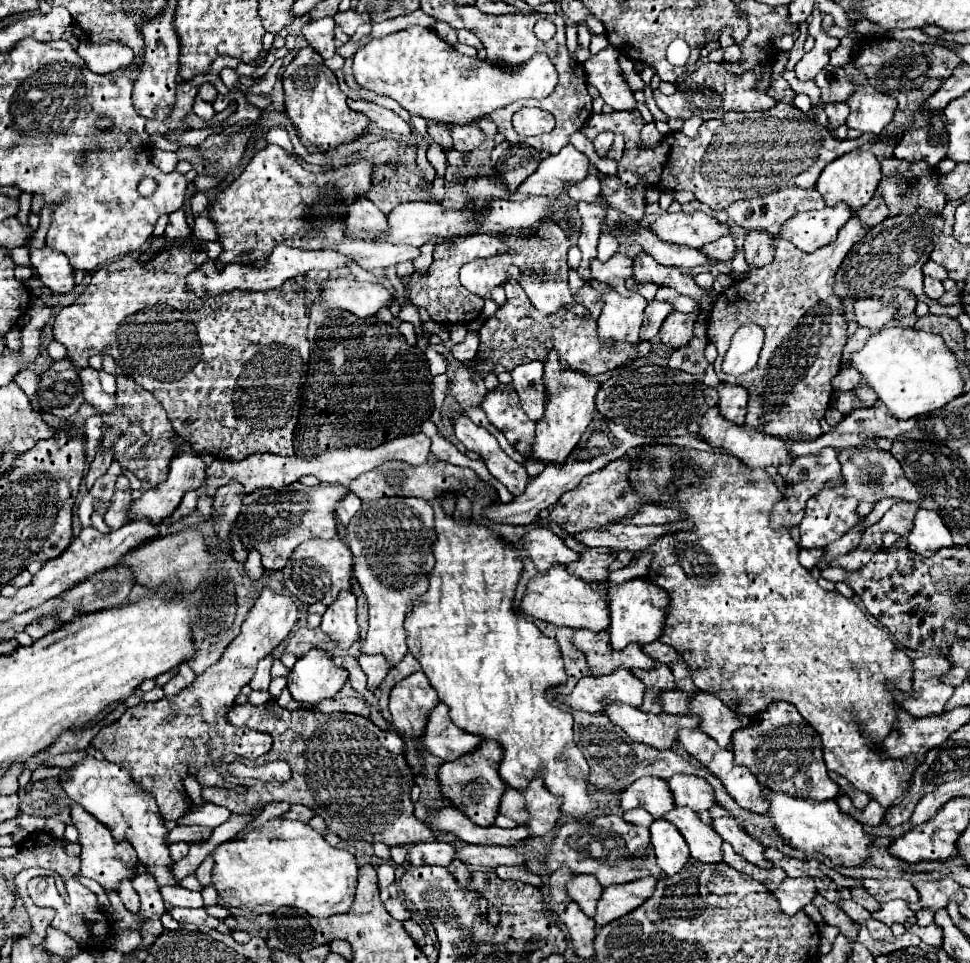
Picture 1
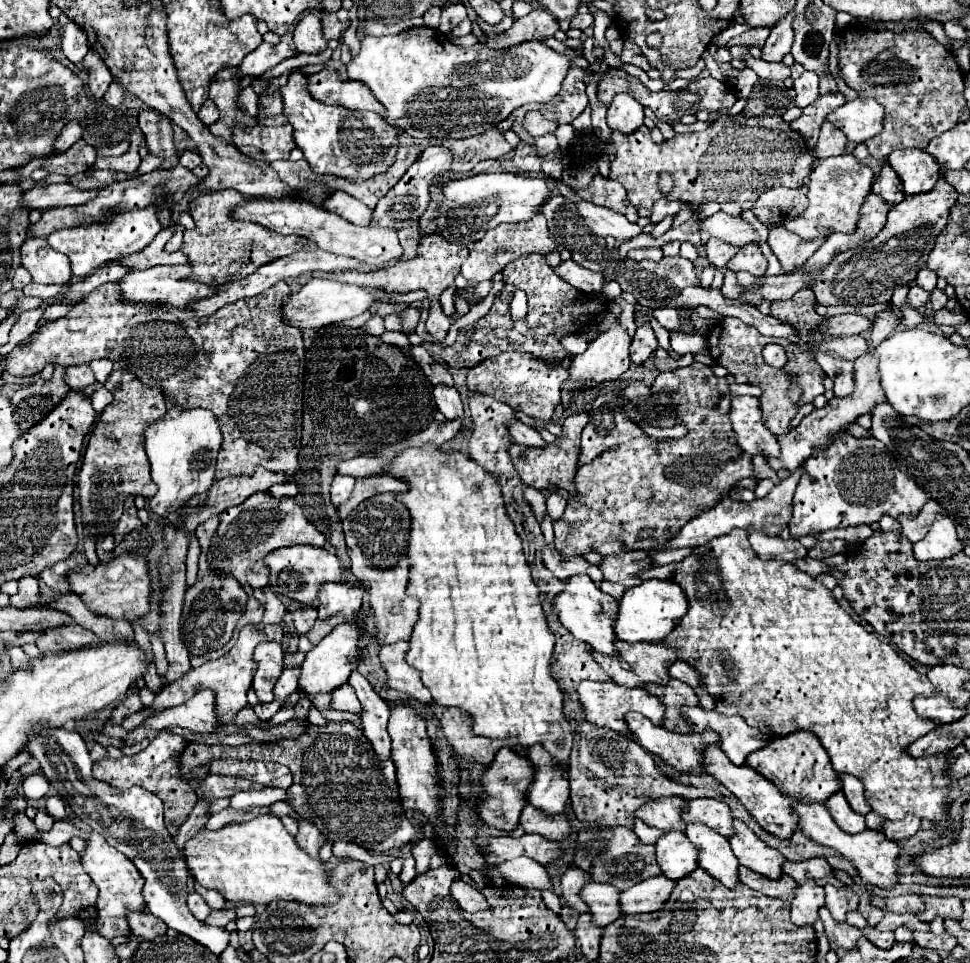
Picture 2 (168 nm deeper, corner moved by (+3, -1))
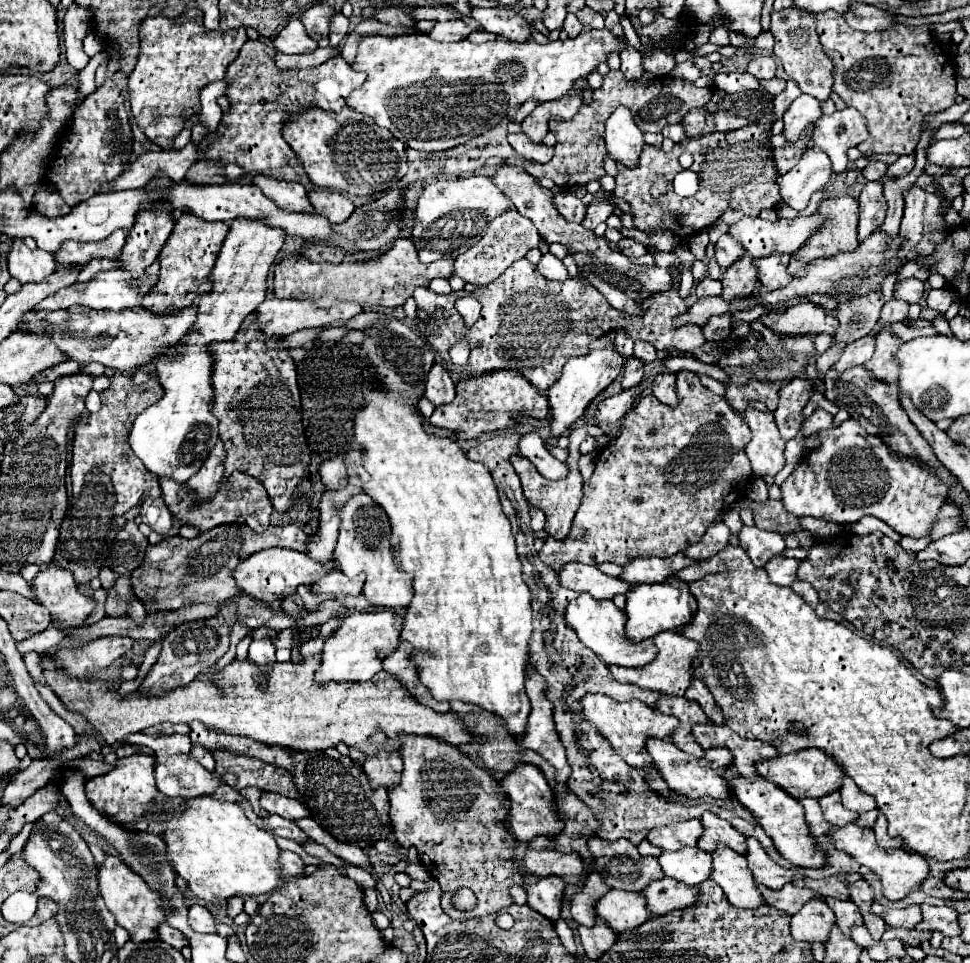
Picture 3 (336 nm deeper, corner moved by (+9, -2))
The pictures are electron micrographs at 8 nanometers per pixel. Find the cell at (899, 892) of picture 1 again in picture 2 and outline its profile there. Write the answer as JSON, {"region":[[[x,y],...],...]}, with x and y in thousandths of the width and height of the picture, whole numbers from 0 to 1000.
{"region":[[[927,928],[927,930],[914,933],[912,943],[919,947],[945,947],[945,945],[952,945],[952,937],[949,937],[949,930],[945,928]]]}

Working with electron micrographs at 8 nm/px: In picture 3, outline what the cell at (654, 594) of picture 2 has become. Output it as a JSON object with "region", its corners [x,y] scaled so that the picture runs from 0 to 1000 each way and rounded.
{"region":[[[702,601],[698,603],[684,603],[684,605],[671,605],[671,607],[653,607],[646,616],[646,649],[644,657],[653,666],[663,666],[669,661],[675,661],[681,655],[700,655],[712,641],[716,639],[716,620],[712,620],[710,607]]]}

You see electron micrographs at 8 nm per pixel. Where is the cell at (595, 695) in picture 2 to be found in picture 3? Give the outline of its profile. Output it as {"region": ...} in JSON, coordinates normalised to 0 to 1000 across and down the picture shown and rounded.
{"region":[[[605,722],[601,726],[601,740],[603,745],[628,767],[628,772],[632,774],[632,778],[651,794],[657,799],[667,799],[673,794],[665,769],[669,765],[675,767],[688,767],[692,765],[698,757],[700,757],[700,747],[692,745],[692,742],[684,742],[677,736],[667,734],[661,728],[648,728],[648,730],[636,730],[626,722]]]}

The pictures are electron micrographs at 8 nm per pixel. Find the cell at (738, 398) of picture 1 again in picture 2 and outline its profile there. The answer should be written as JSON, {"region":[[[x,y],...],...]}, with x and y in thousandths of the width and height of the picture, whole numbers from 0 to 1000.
{"region":[[[760,411],[754,415],[754,442],[756,449],[760,453],[760,463],[766,465],[770,471],[785,471],[789,469],[789,474],[803,474],[803,461],[799,457],[799,453],[787,442],[785,436],[785,426],[782,426],[782,415],[778,411]]]}

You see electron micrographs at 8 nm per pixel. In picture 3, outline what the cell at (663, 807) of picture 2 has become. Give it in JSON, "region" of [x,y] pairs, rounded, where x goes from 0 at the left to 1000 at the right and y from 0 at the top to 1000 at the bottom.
{"region":[[[721,850],[694,855],[690,859],[677,859],[667,867],[667,873],[681,880],[684,884],[696,884],[702,880],[716,880],[725,867],[725,857]]]}

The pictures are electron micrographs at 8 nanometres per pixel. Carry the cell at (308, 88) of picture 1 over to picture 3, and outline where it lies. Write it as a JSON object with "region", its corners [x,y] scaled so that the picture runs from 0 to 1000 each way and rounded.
{"region":[[[356,111],[349,121],[341,115],[316,113],[294,130],[292,142],[327,194],[380,205],[411,194],[411,186],[420,180],[418,151],[399,134],[387,130],[382,121],[366,117],[360,111]]]}

